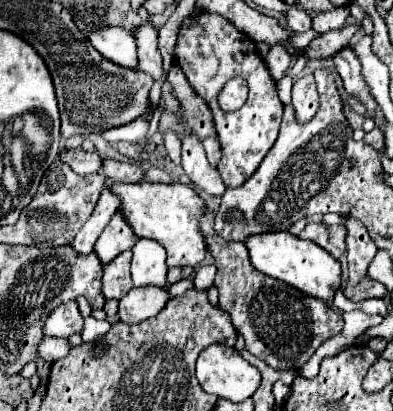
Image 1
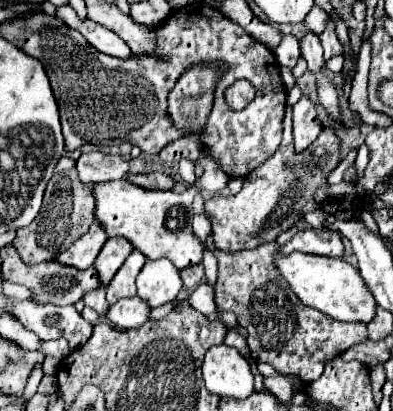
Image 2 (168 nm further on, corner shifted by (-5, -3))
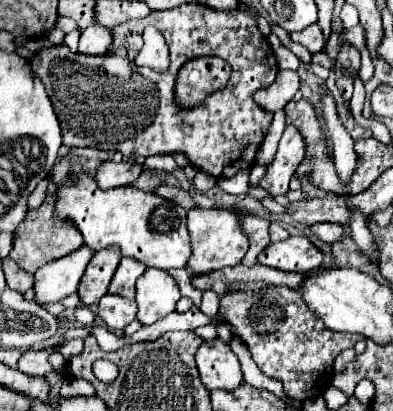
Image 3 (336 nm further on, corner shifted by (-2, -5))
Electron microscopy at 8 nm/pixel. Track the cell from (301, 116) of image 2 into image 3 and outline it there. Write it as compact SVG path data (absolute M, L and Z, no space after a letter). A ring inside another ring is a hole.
M286 127L278 143L278 151L272 163L266 167L266 175L262 177L258 187L266 189L274 197L286 195L292 173L296 171L296 165L300 165L302 159L304 159L304 141L300 141L300 133L296 133L292 127Z

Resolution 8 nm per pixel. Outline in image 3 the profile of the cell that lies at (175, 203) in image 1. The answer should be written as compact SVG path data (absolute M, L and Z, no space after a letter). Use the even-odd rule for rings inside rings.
M56 161L50 171L50 181L56 183L56 207L54 207L54 219L72 223L84 237L86 247L92 251L100 251L108 245L118 245L124 257L132 257L136 261L142 261L146 267L156 269L180 269L186 267L190 257L190 241L188 241L188 229L184 225L186 221L186 209L172 205L170 201L158 197L156 193L144 193L136 187L118 187L118 189L100 189L94 179L64 179L74 173L70 161Z

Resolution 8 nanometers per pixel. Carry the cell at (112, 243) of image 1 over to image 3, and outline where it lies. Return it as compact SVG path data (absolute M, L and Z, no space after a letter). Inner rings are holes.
M116 247L100 249L92 255L78 285L78 295L84 305L94 305L100 301L102 295L108 293L108 285L120 263L120 257L120 249Z

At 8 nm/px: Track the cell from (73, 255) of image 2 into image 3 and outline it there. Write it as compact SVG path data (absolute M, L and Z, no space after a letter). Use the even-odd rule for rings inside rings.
M84 245L60 261L52 261L40 267L34 273L34 301L38 305L54 303L68 297L70 293L76 293L76 285L80 283L90 257L92 251Z

